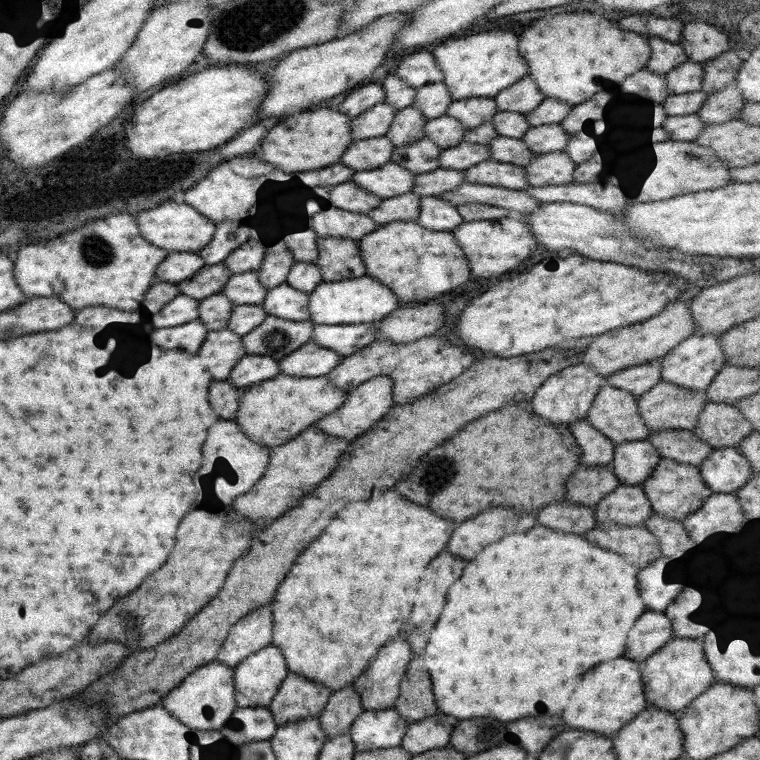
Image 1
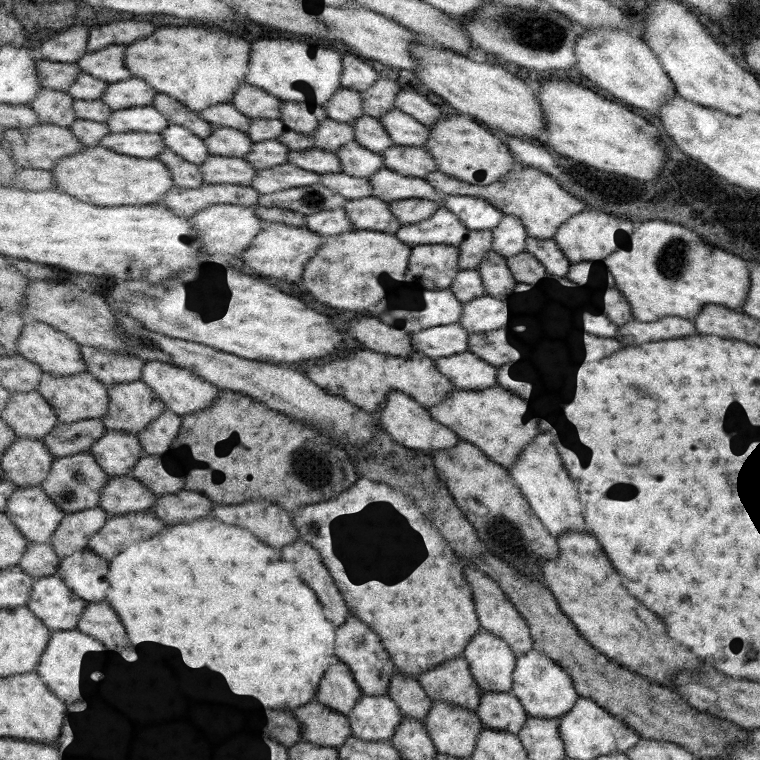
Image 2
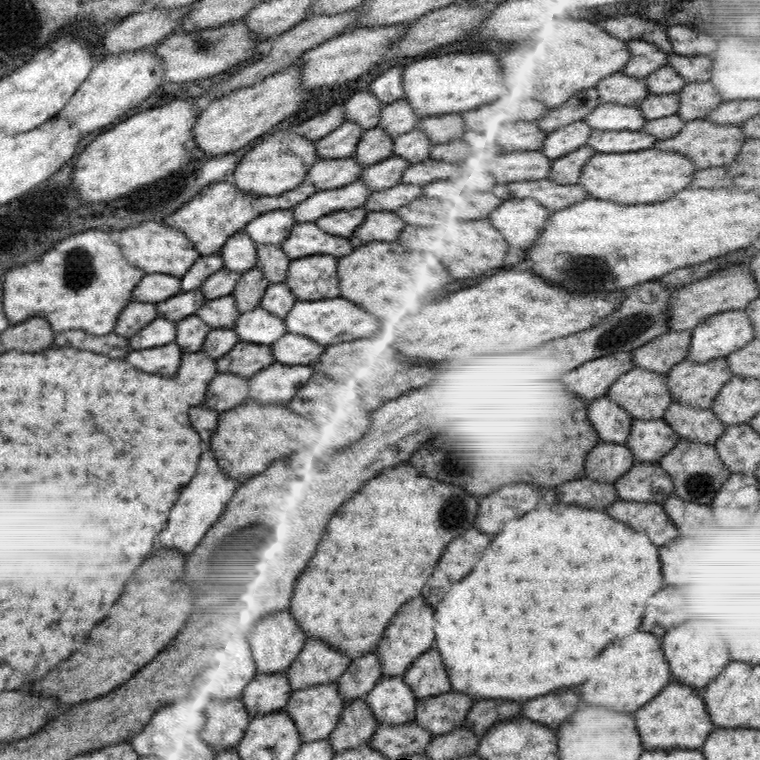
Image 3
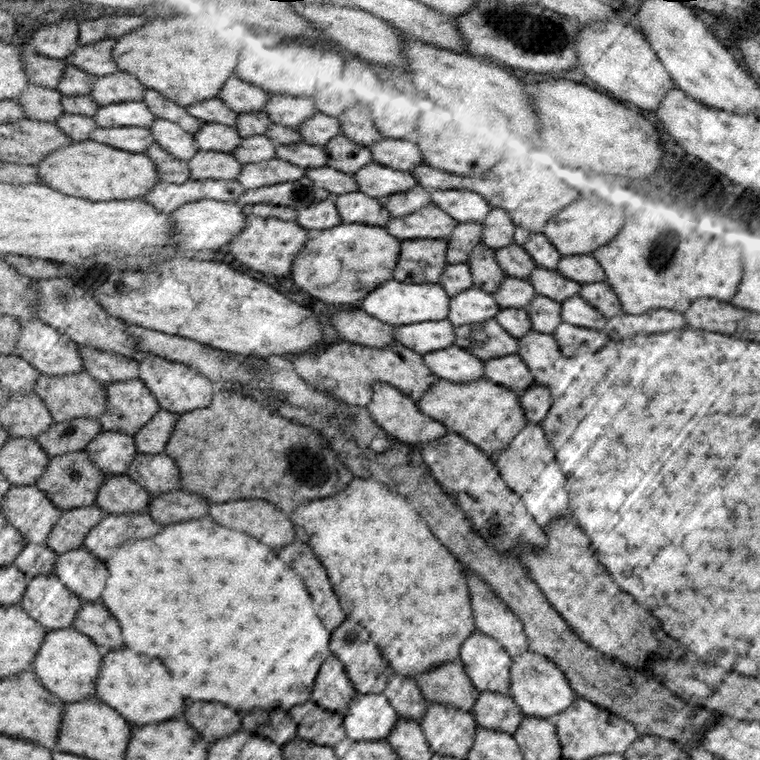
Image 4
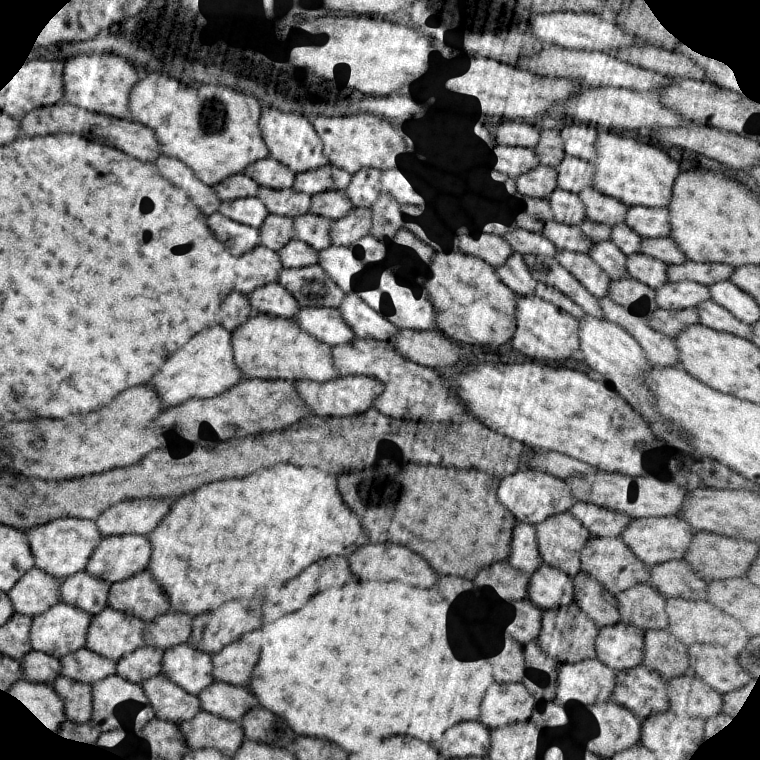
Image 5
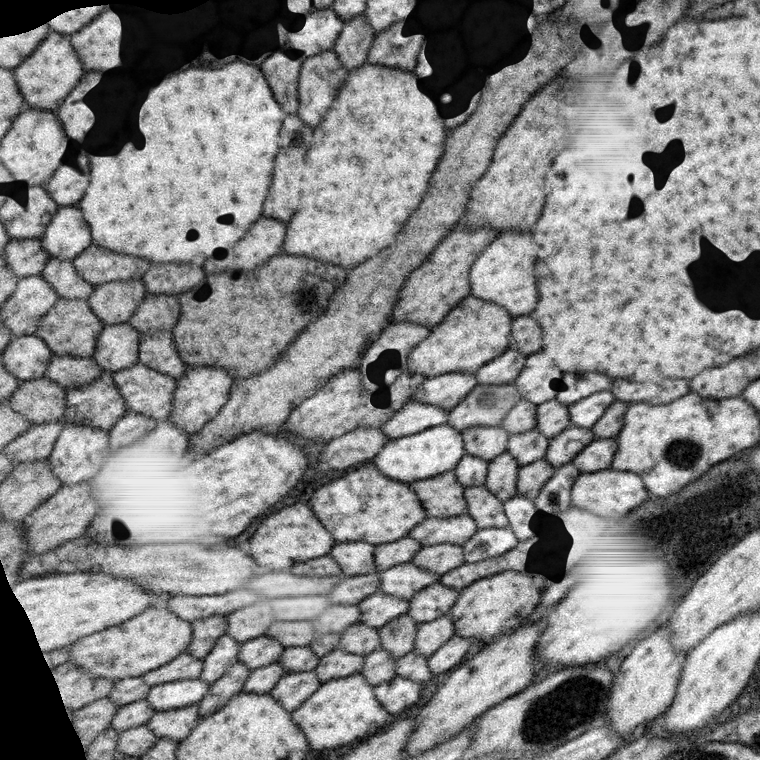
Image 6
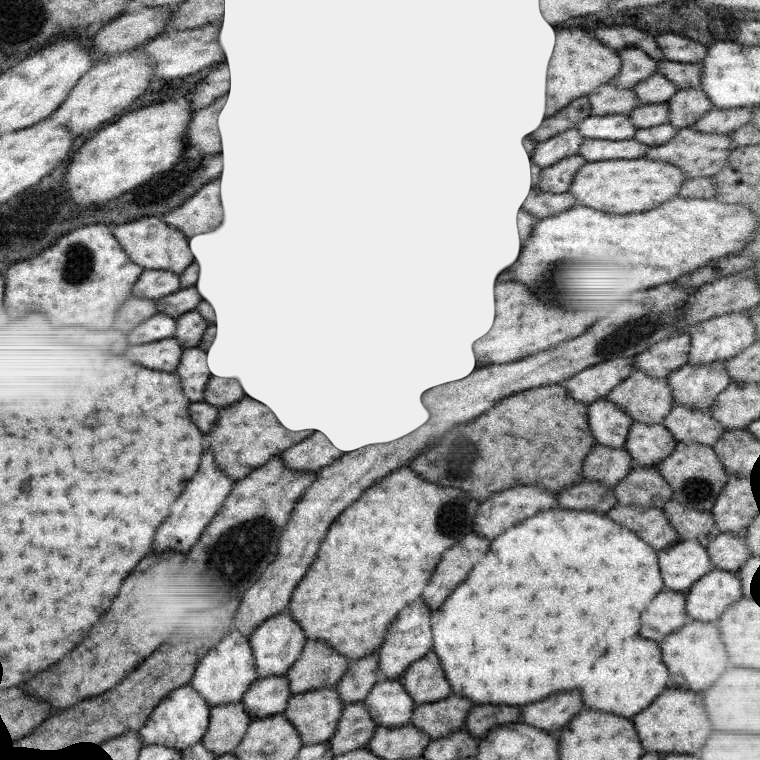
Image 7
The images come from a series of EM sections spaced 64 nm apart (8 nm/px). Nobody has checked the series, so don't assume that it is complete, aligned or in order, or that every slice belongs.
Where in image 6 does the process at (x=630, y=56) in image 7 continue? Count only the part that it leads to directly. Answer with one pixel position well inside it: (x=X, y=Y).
(x=161, y=758)

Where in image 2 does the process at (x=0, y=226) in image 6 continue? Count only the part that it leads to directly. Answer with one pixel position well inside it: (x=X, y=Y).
(x=9, y=588)

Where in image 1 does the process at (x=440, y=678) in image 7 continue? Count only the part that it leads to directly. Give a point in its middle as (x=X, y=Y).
(x=416, y=701)

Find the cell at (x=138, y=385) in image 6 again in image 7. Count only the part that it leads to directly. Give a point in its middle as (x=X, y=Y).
(x=645, y=400)

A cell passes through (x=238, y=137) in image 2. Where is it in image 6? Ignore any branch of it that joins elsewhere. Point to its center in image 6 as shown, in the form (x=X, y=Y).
(x=257, y=652)

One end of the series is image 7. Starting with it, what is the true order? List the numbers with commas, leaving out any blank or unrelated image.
7, 3, 2, 4, 5, 1, 6

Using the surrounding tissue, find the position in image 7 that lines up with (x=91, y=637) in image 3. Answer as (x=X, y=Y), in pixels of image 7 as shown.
(x=95, y=630)

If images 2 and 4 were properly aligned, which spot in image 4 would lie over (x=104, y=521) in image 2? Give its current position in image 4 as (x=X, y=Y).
(x=97, y=517)

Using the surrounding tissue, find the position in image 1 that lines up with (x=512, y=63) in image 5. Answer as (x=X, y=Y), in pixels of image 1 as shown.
(x=313, y=43)

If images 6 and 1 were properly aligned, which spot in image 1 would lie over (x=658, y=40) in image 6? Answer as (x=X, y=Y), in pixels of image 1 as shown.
(x=40, y=658)

